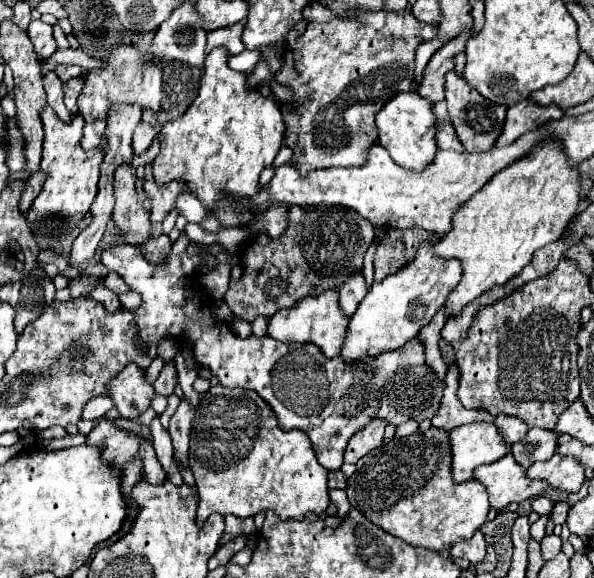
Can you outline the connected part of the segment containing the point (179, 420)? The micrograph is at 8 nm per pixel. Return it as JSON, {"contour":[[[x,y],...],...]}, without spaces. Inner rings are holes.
{"contour":[[[181,399],[179,409],[169,421],[169,435],[173,441],[173,457],[179,465],[187,467],[187,451],[189,451],[189,431],[191,431],[191,419],[193,419],[193,409],[187,403],[187,399]]]}

